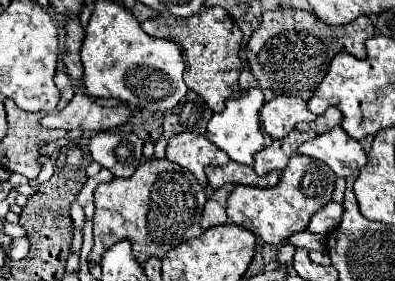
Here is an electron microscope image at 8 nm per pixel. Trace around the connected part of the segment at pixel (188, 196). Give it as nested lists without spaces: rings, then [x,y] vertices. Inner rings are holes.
[[[167,158],[147,160],[131,178],[113,178],[111,182],[101,182],[95,190],[95,246],[89,260],[99,262],[107,246],[123,238],[133,242],[137,262],[143,264],[151,256],[163,258],[177,244],[201,234],[199,218],[205,200],[205,188],[197,182],[197,178]]]

